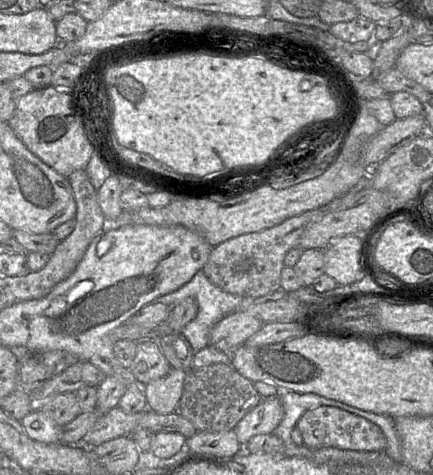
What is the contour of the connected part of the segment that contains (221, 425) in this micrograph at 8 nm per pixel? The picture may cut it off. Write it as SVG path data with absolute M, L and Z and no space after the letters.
M212 364L186 372L181 399L176 413L189 420L197 432L232 430L262 400L254 384L229 364Z

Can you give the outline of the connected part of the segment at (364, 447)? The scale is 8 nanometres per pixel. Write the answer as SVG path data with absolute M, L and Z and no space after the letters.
M319 406L306 411L295 426L302 435L304 445L312 449L337 448L351 451L384 451L387 444L384 433L376 424L332 406Z

